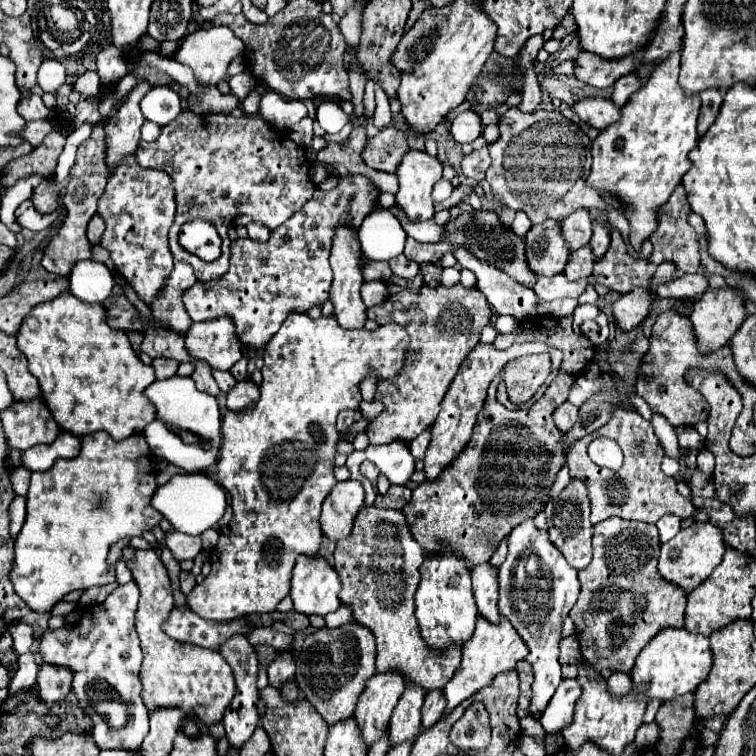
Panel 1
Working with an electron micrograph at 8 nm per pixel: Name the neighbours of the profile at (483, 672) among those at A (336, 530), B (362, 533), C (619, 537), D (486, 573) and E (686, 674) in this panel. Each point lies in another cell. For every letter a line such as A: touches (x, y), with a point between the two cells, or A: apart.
A: apart
B: touches (456, 669)
C: apart
D: touches (489, 620)
E: apart

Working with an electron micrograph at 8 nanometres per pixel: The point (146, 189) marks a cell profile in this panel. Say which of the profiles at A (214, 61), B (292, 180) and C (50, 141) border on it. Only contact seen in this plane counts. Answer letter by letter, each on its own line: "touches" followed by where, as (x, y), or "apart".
A: apart
B: touches (174, 200)
C: apart

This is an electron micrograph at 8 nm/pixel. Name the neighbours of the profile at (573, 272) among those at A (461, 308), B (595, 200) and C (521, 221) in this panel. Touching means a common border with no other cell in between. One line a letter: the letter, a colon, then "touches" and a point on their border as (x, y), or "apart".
A: apart
B: apart
C: apart

